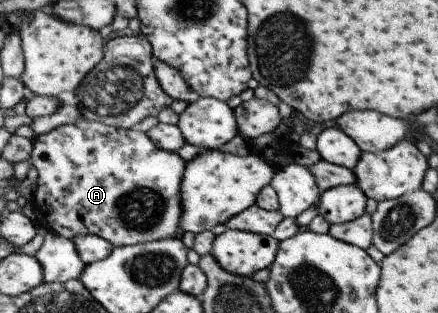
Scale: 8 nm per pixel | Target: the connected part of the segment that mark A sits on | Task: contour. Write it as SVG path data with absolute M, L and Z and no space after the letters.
M80 120L37 136L30 162L39 173L36 198L32 203L35 221L48 231L70 240L95 234L110 241L114 247L179 237L183 213L182 181L187 161L179 152L160 148L149 134Z

